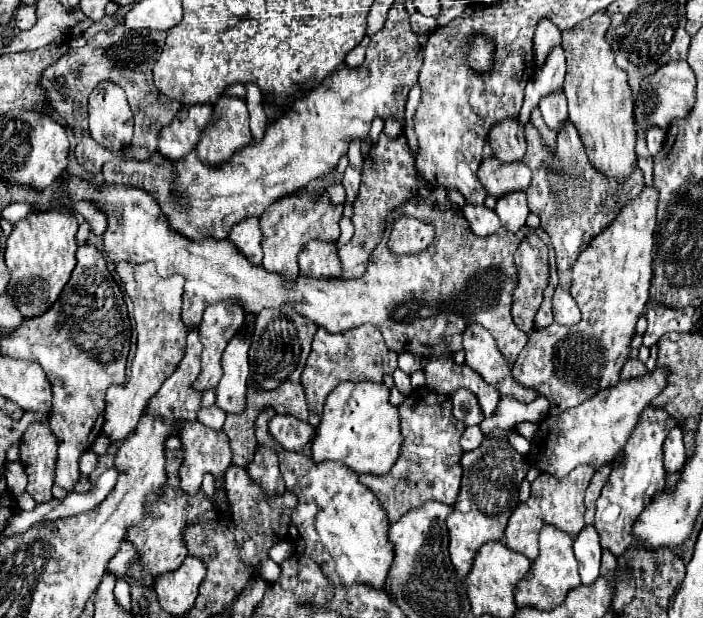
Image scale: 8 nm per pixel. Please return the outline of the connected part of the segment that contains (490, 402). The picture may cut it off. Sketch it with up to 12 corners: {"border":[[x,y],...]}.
{"border":[[433,357],[423,373],[427,389],[477,395],[483,415],[493,415],[499,391],[467,365]]}

